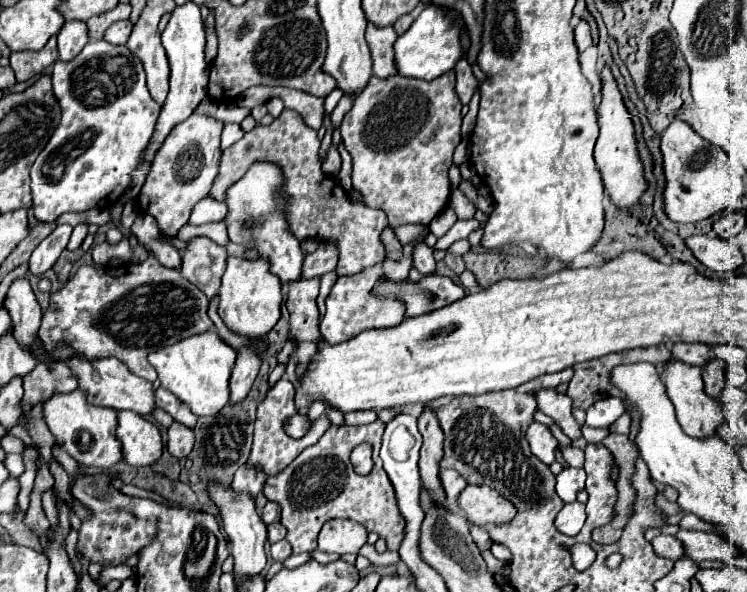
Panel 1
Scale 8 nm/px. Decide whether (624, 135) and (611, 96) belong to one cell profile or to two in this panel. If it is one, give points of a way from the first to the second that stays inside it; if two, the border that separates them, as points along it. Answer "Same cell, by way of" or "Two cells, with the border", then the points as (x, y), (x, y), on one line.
Same cell, by way of (618, 119)

